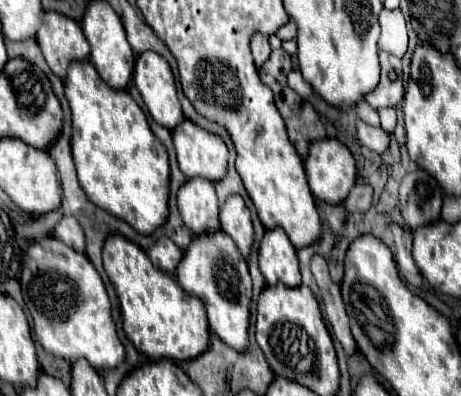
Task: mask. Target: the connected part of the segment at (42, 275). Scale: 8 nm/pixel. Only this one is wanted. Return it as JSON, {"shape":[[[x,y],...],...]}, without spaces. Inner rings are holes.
{"shape":[[[56,237],[32,241],[22,263],[22,295],[34,319],[34,333],[54,357],[88,359],[94,369],[114,369],[124,359],[124,347],[110,315],[110,299],[104,283],[84,253],[76,253]]]}

